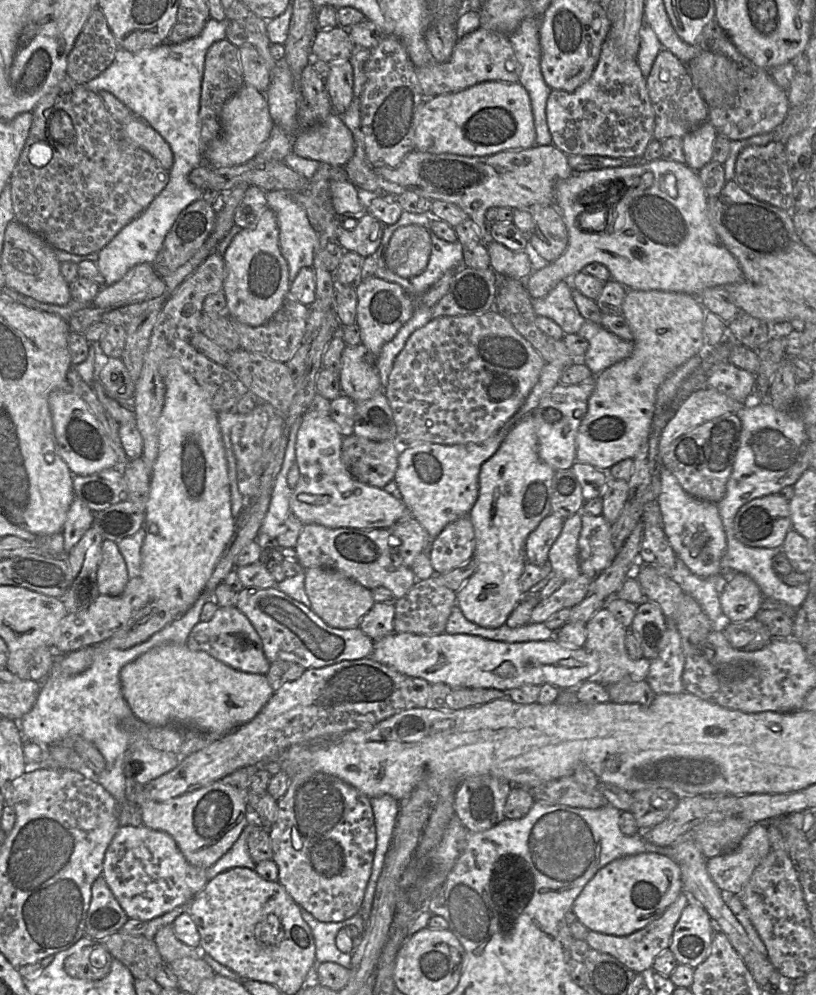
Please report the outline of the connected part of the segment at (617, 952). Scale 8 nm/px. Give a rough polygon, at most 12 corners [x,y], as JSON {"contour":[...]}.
{"contour":[[681,891],[662,915],[626,936],[588,930],[590,948],[633,972],[669,948],[687,904]]}

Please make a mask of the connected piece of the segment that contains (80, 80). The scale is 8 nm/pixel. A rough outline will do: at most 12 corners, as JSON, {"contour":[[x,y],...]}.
{"contour":[[94,9],[67,58],[67,75],[86,84],[106,70],[118,45]]}

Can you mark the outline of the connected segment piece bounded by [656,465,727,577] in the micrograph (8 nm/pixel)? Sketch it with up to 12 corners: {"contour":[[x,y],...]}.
{"contour":[[659,465],[656,501],[677,558],[721,574],[727,538],[717,505]]}

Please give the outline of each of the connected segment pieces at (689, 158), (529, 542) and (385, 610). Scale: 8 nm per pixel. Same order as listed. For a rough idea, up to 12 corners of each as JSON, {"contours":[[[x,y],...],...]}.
{"contours":[[[708,121],[683,137],[685,164],[699,172],[717,137]],[[545,517],[525,543],[529,564],[548,564],[564,520]],[[375,602],[359,627],[373,641],[394,631],[394,603]]]}

